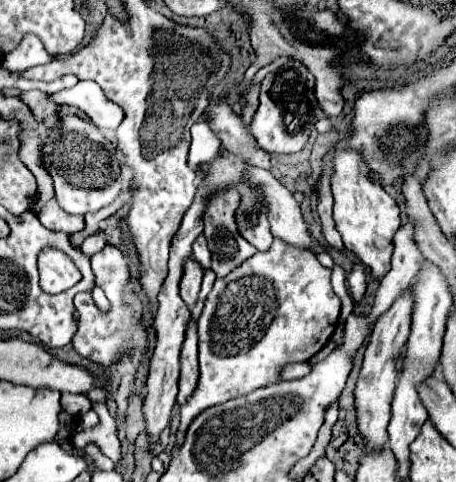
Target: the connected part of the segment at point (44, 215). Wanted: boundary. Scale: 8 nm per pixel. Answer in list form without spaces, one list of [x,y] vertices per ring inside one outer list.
[[[55,199],[47,201],[43,205],[43,209],[39,211],[39,221],[53,231],[67,232],[70,234],[77,233],[83,230],[85,223],[83,223],[83,215],[69,215],[65,213]]]

